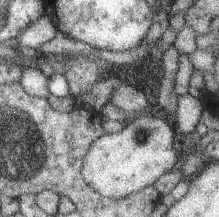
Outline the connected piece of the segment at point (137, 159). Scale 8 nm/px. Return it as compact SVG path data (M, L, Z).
M148 111L136 114L117 134L100 136L82 162L85 182L100 196L122 199L127 195L151 186L160 176L176 169L182 162L173 148L173 127L162 118L151 116Z

